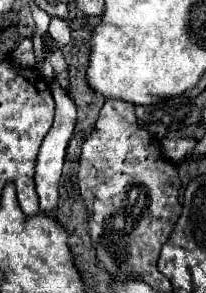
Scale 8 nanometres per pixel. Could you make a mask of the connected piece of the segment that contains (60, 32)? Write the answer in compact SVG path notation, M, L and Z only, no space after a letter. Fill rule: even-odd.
M51 18L49 36L59 44L67 44L69 42L69 26L67 26L67 22L61 20L61 18Z

